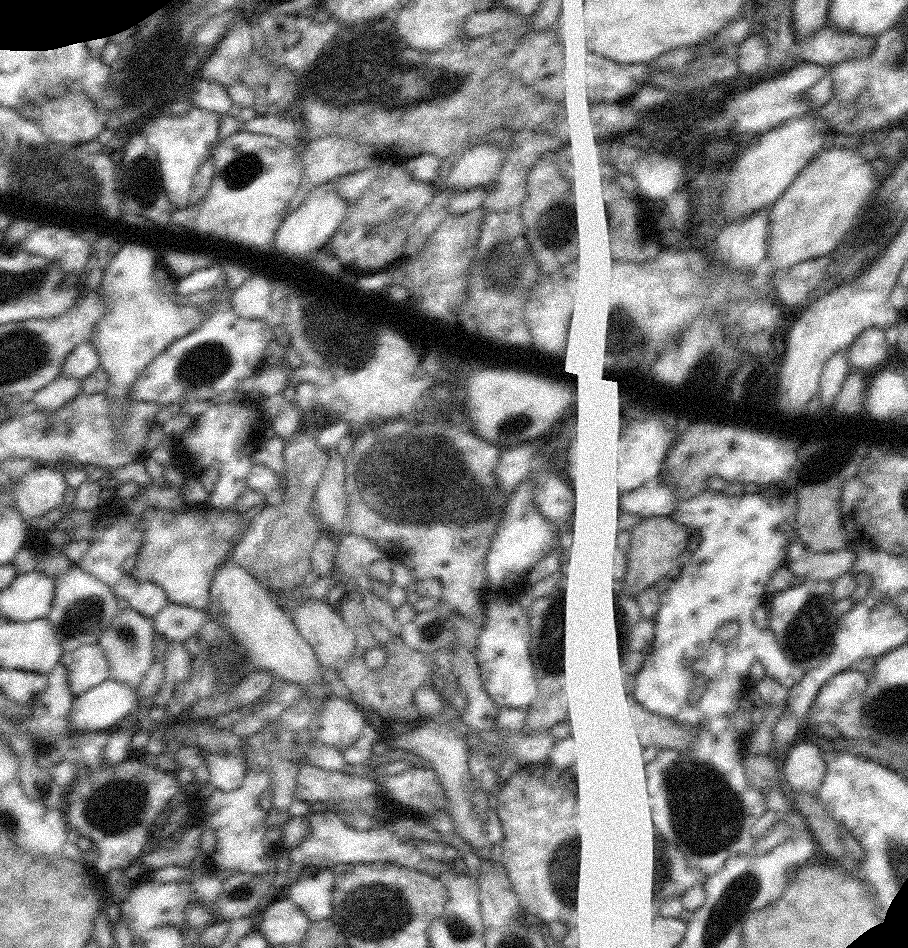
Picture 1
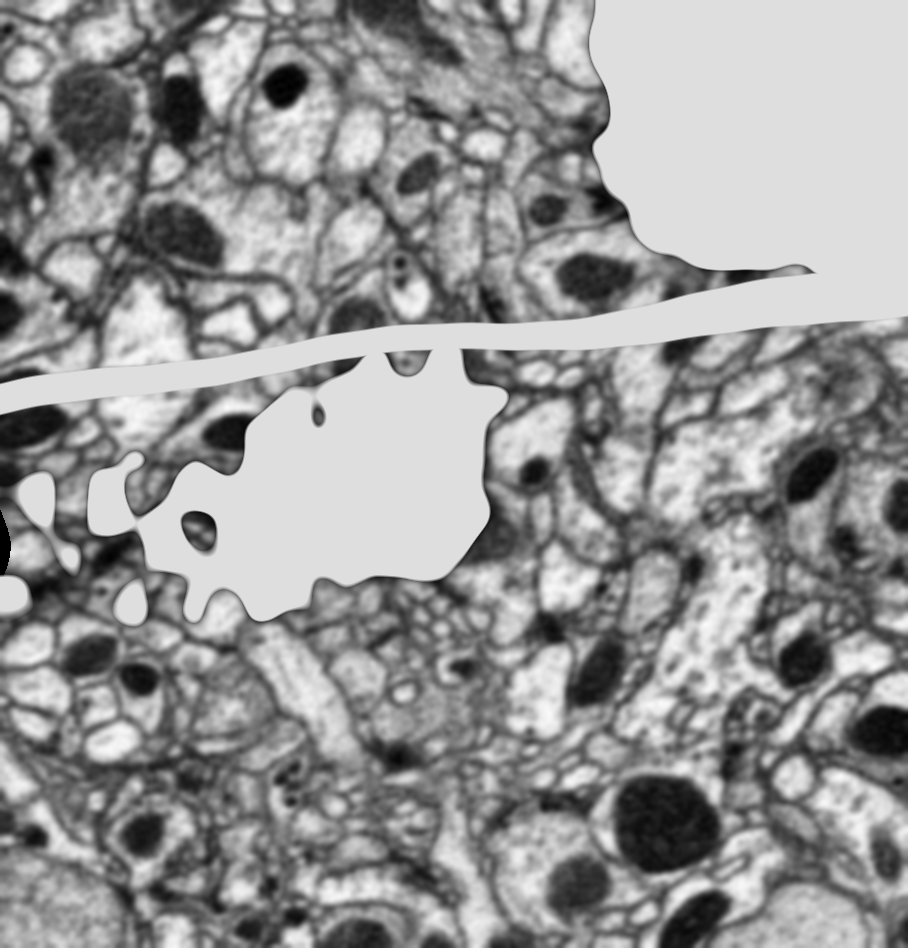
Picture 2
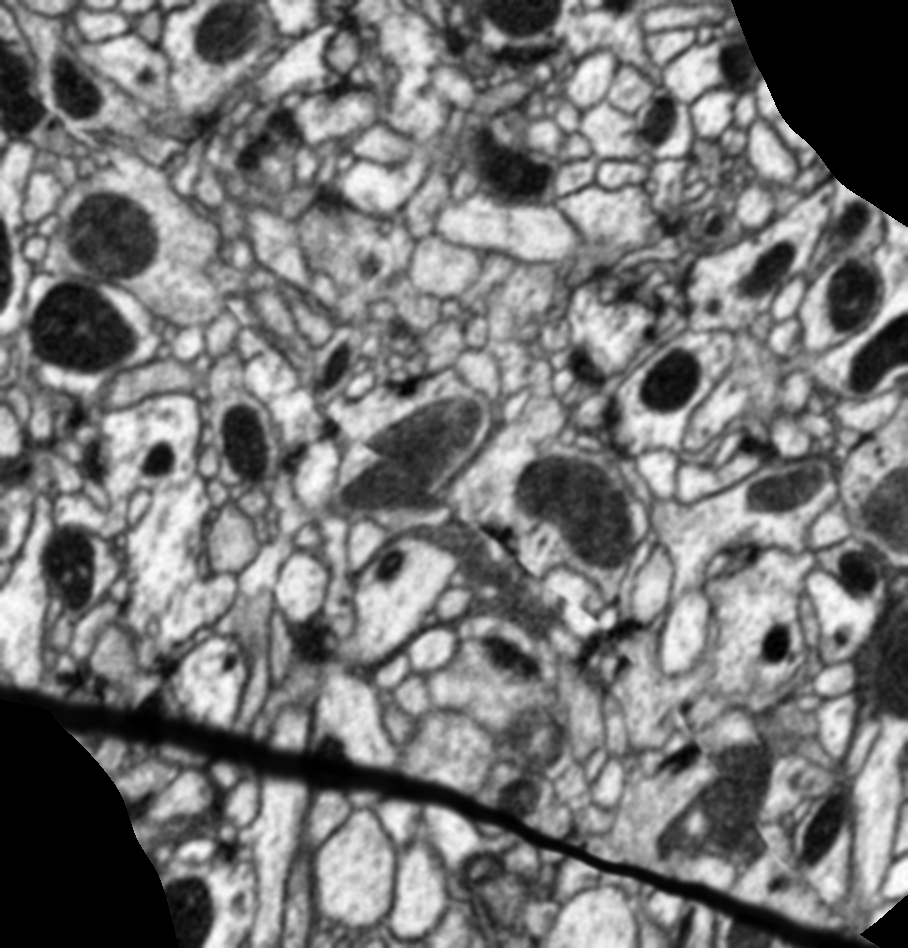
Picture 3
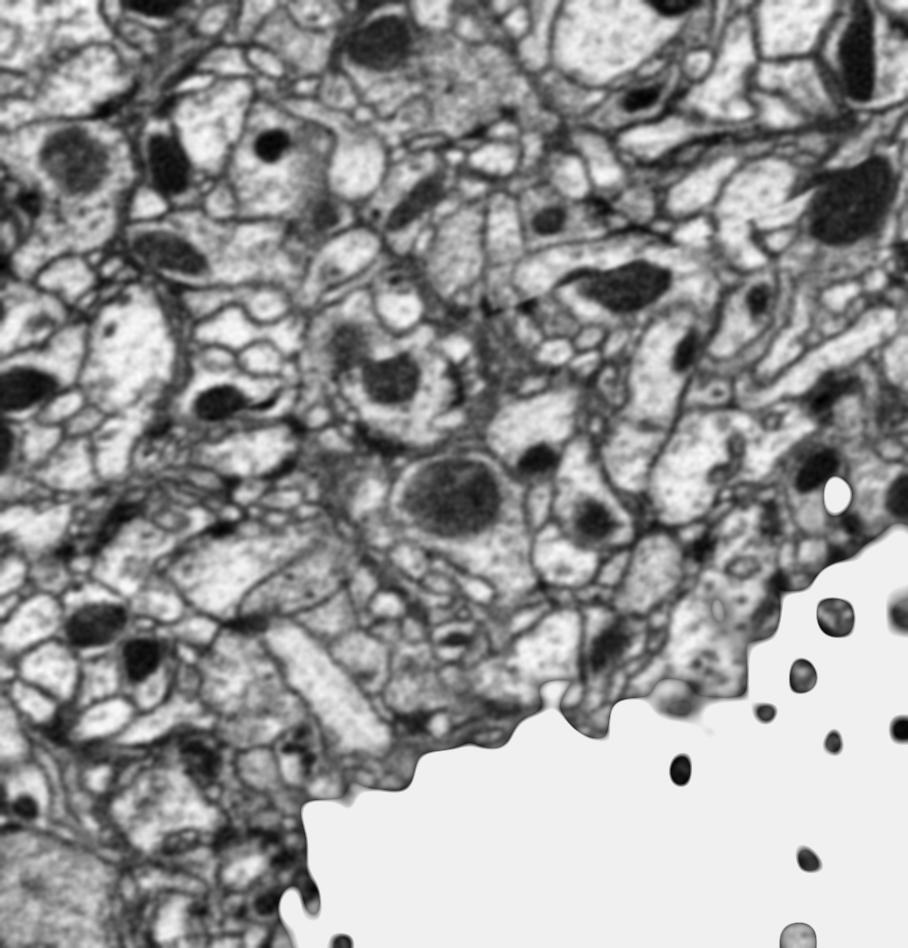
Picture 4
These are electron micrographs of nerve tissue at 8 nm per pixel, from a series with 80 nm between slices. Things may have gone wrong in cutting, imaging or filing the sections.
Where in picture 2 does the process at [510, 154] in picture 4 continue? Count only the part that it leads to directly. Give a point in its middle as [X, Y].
[489, 145]

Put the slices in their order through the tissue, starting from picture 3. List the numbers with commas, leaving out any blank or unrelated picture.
3, 1, 2, 4

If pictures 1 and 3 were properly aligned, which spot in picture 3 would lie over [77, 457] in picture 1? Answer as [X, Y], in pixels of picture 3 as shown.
[742, 248]

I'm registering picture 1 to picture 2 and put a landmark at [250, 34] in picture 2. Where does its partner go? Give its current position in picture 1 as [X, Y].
[209, 123]

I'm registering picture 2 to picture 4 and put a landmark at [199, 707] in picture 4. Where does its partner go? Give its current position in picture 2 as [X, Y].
[197, 730]

